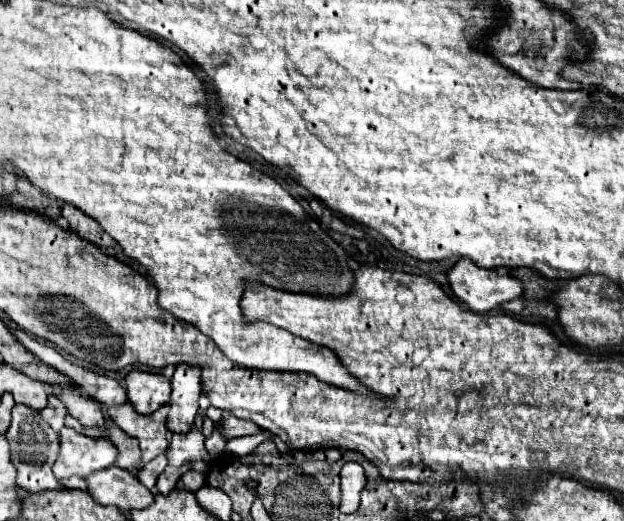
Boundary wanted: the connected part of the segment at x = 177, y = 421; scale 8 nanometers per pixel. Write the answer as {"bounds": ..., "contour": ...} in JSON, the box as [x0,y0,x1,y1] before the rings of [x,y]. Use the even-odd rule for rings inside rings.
{"bounds":[166,364,202,432],"contour":[[[178,364],[172,376],[172,398],[166,426],[170,432],[188,432],[198,414],[198,400],[202,394],[202,368]]]}

